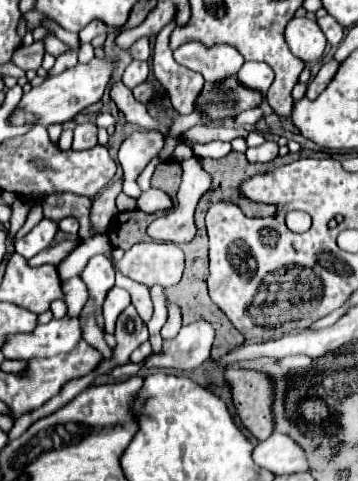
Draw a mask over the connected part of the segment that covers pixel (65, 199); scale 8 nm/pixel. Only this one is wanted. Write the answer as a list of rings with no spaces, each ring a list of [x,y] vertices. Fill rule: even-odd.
[[[64,194],[64,196],[46,196],[42,200],[42,208],[44,208],[44,216],[52,222],[60,222],[66,216],[72,216],[76,220],[82,222],[82,238],[90,238],[94,236],[94,232],[90,232],[90,198],[84,196],[72,196],[72,194]]]

